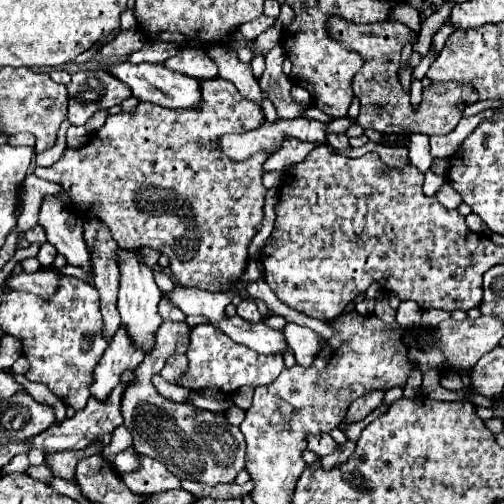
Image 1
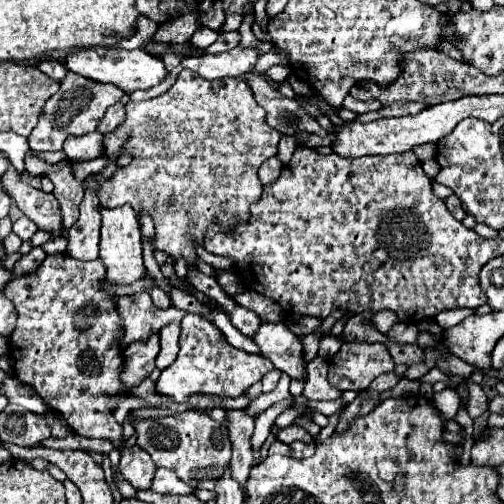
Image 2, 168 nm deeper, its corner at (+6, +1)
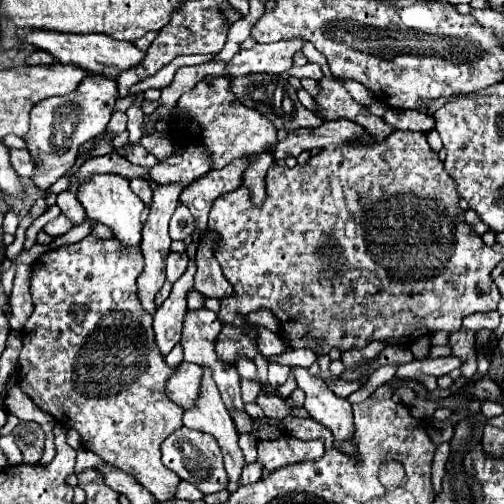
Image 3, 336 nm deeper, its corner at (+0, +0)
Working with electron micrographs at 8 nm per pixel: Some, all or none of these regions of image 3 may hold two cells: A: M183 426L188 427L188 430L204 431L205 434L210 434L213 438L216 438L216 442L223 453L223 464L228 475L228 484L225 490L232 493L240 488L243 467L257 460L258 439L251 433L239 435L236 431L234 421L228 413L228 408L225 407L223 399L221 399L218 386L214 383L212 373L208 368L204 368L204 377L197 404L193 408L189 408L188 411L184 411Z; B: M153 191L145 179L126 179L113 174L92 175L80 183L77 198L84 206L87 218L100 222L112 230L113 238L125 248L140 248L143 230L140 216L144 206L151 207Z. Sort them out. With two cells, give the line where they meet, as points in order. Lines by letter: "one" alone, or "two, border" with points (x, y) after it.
A: two, border (239, 435), (237, 437), (237, 446), (243, 454), (245, 464)
B: two, border (129, 180), (129, 186), (144, 205)

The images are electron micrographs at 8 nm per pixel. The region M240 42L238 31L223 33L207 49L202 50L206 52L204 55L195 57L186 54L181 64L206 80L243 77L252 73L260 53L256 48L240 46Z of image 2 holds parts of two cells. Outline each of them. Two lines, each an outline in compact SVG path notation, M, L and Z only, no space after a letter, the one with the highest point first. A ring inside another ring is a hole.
M238 31L226 32L219 37L213 44L211 44L207 49L202 51L208 54L223 54L228 50L232 50L236 46L240 45L241 37Z
M236 46L223 54L208 54L195 57L186 54L181 60L185 69L196 72L206 80L218 80L227 77L243 77L252 73L260 53L256 48Z

